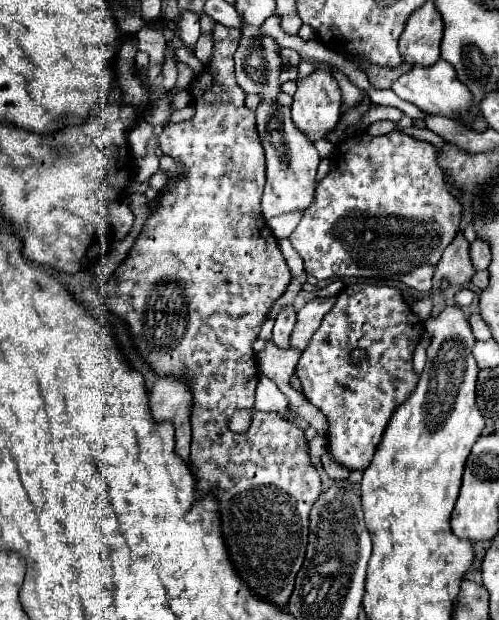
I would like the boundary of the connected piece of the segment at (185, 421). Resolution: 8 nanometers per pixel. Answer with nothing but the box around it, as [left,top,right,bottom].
[149,377,191,463]

